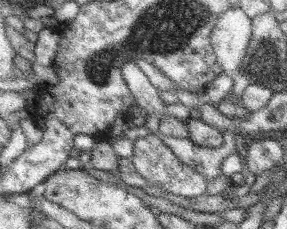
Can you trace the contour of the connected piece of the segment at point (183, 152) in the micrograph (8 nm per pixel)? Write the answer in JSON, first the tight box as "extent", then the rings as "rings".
{"extent":[150,130,235,180],"rings":[[[227,130],[223,134],[223,145],[217,148],[198,146],[191,139],[179,139],[177,137],[162,137],[158,132],[150,131],[150,134],[159,136],[173,150],[173,153],[184,165],[199,171],[205,180],[215,180],[223,175],[221,164],[223,160],[235,150],[235,134]]]}

